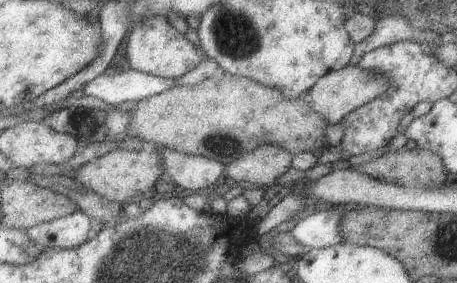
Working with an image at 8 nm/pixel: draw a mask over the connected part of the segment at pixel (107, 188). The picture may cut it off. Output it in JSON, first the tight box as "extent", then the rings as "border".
{"extent":[72,147,163,205],"border":[[[149,147],[135,152],[135,150],[125,150],[117,148],[99,158],[90,160],[85,165],[74,170],[72,175],[86,188],[101,194],[104,198],[126,205],[140,200],[140,196],[151,190],[159,174],[163,172],[163,166],[157,158],[157,153]]]}

